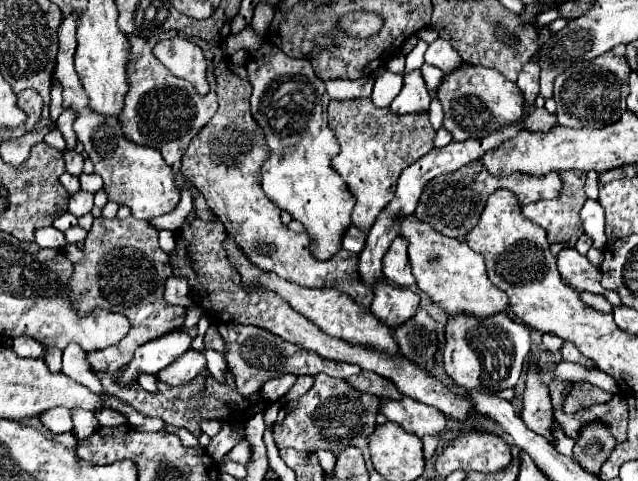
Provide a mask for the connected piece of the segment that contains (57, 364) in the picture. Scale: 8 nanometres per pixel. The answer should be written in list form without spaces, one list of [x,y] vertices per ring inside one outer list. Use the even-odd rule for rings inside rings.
[[[47,347],[45,349],[45,365],[51,369],[51,371],[61,371],[61,349],[55,349],[55,347]]]

